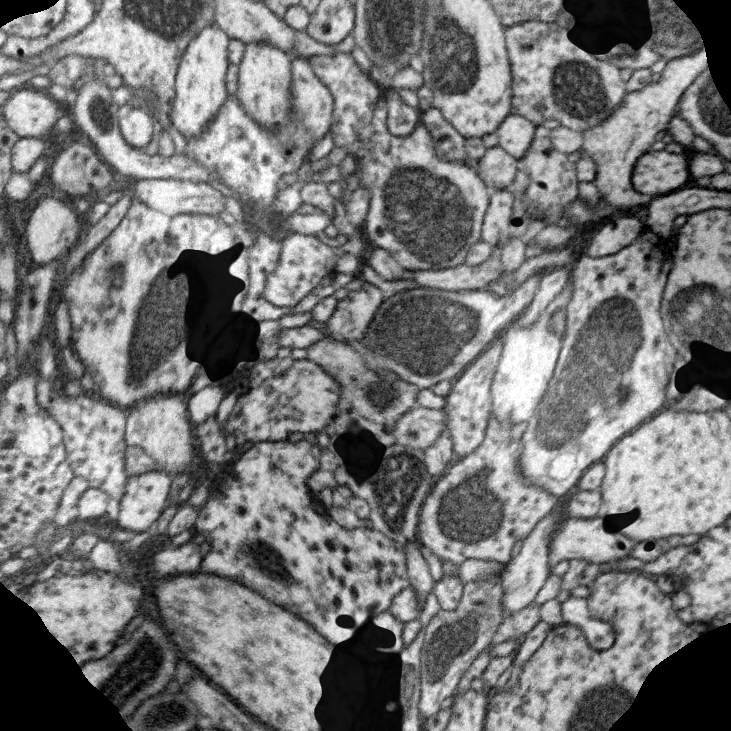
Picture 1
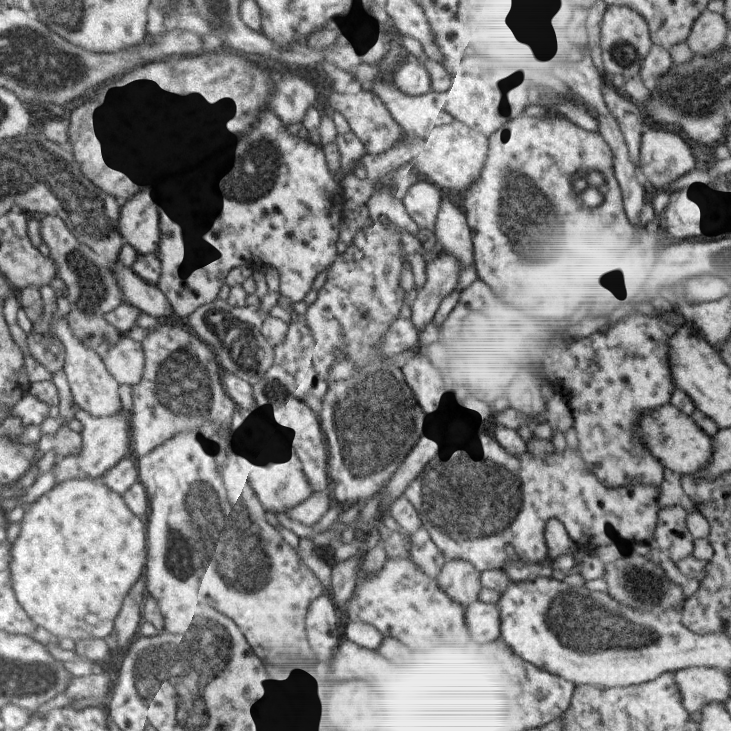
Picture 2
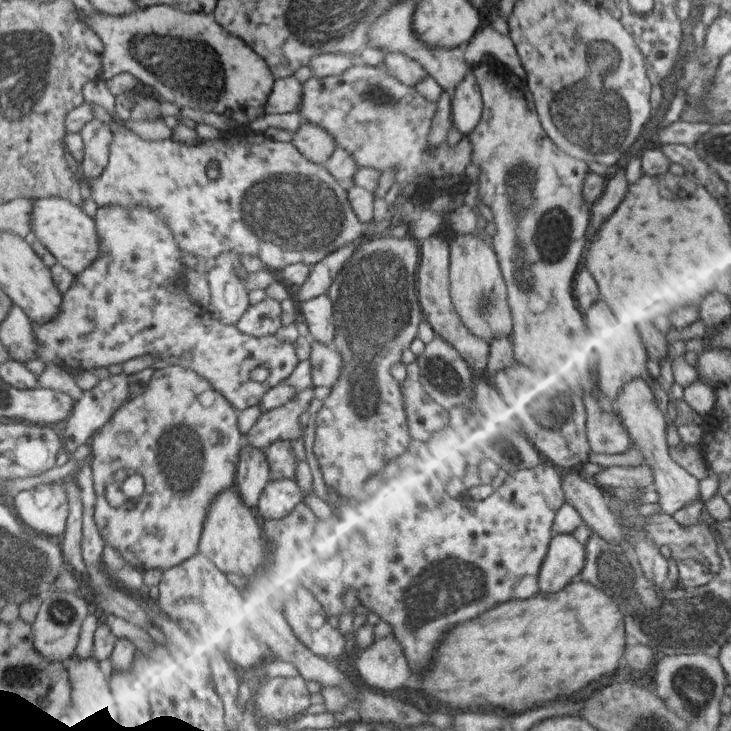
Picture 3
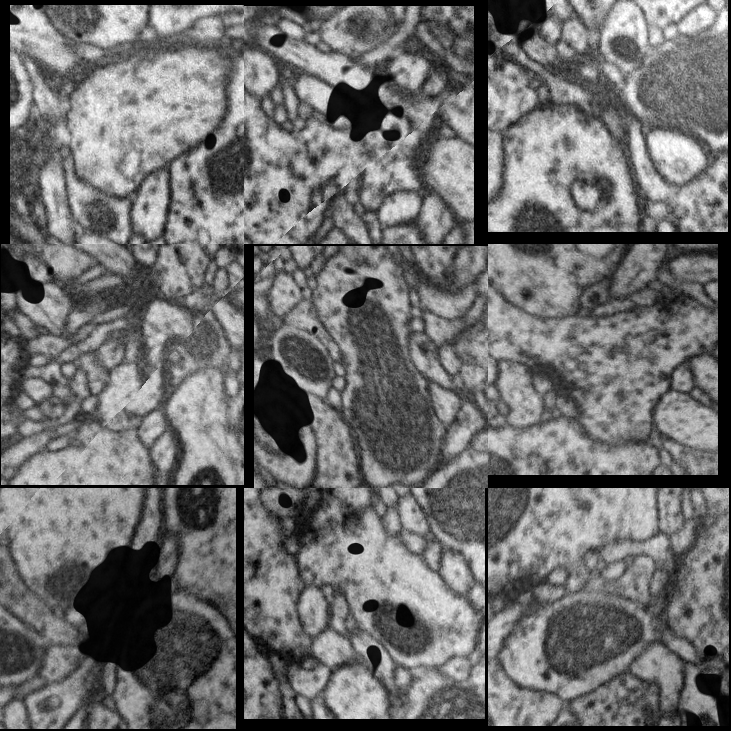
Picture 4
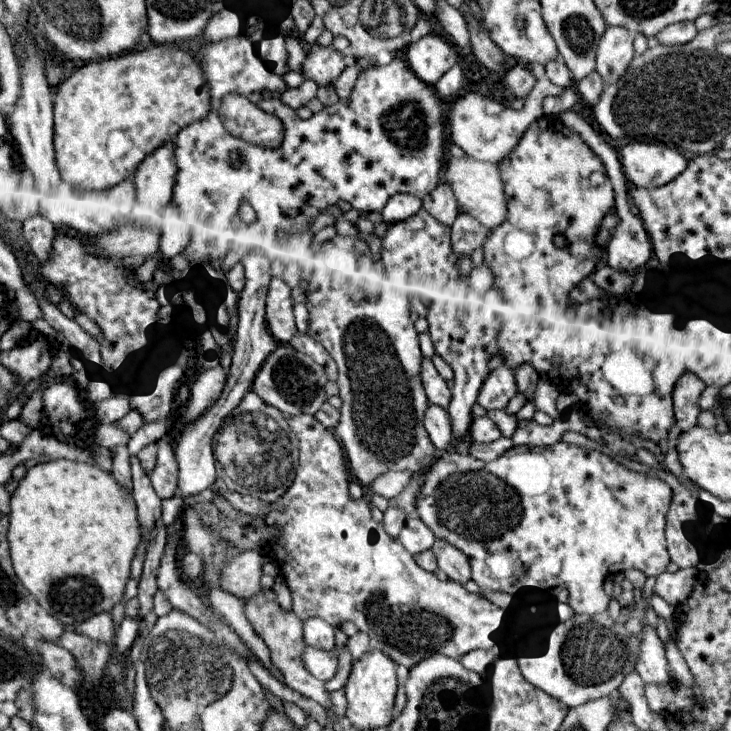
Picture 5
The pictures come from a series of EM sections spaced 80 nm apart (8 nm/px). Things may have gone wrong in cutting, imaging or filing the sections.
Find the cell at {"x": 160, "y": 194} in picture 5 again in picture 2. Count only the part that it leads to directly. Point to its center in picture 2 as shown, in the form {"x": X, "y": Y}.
{"x": 139, "y": 227}

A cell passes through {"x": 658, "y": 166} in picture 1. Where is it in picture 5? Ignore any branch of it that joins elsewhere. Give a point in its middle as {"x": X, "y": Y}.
{"x": 370, "y": 690}

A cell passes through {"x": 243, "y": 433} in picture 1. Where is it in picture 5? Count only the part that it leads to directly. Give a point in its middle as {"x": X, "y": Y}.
{"x": 356, "y": 311}

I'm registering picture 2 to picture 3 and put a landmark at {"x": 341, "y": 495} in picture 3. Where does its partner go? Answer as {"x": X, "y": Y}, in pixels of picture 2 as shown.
{"x": 350, "y": 250}

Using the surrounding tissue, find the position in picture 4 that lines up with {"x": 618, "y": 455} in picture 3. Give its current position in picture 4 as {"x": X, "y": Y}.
{"x": 109, "y": 327}

